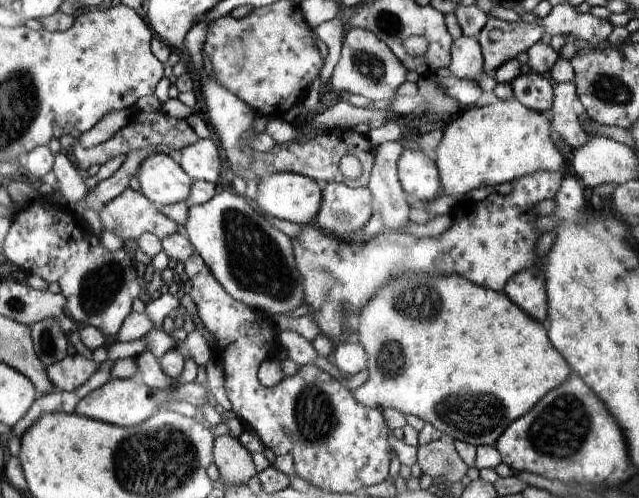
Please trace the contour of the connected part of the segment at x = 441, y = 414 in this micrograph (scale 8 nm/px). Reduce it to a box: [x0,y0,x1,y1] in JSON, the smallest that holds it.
[351,275,570,446]

